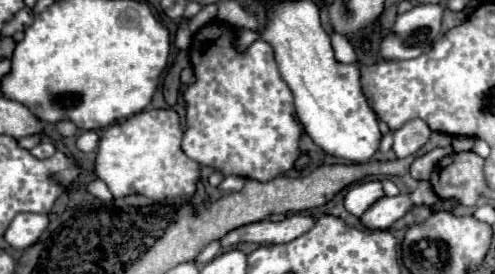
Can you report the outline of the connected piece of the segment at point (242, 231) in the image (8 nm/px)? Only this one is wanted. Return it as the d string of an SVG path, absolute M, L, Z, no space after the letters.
M290 214L288 218L284 218L280 222L262 220L262 222L254 222L254 224L248 224L248 226L240 226L240 228L228 232L220 240L220 244L226 246L226 248L240 244L240 242L284 244L284 242L290 242L290 240L306 234L314 224L316 224L316 220L312 216Z

